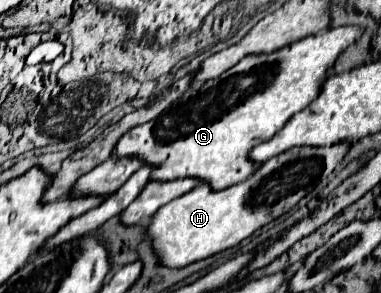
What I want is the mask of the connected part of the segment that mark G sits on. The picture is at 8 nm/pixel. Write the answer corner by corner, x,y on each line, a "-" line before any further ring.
337,26
271,54
251,54
243,58
219,78
193,84
155,120
131,128
131,132
119,140
115,156
137,156
147,164
155,164
157,170
151,180
191,176
207,180
213,190
219,190
251,178
259,164
251,164
247,152
251,152
255,144
275,136
291,116
319,96
329,70
337,58
359,40
361,32
361,26

